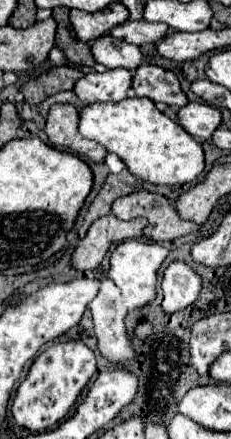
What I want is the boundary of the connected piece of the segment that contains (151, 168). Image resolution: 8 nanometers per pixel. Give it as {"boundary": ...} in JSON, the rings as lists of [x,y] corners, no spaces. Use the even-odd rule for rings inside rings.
{"boundary":[[[131,97],[121,103],[95,103],[81,111],[81,135],[97,141],[107,151],[117,153],[129,171],[153,185],[185,185],[195,181],[205,169],[201,143],[179,123],[163,115],[151,99]]]}

